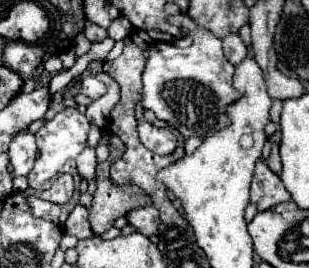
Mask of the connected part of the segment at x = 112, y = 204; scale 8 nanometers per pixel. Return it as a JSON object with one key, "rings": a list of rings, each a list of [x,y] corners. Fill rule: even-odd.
{"rings":[[[109,161],[97,165],[97,191],[89,209],[89,223],[95,235],[113,227],[115,219],[127,215],[133,209],[151,205],[151,197],[133,185],[113,185],[109,179]]]}

